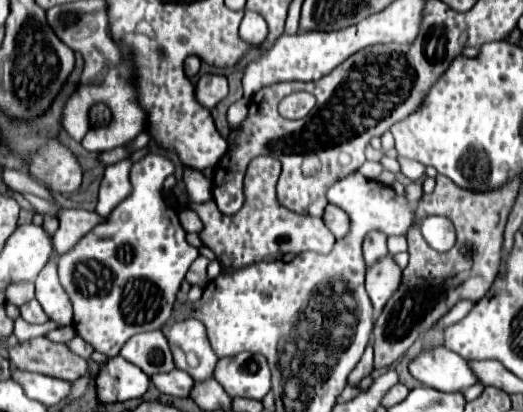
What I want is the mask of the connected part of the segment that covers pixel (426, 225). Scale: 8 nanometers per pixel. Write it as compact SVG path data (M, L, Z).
M441 216L425 218L421 222L421 232L427 244L437 252L447 252L455 244L455 228L447 218L441 218Z

